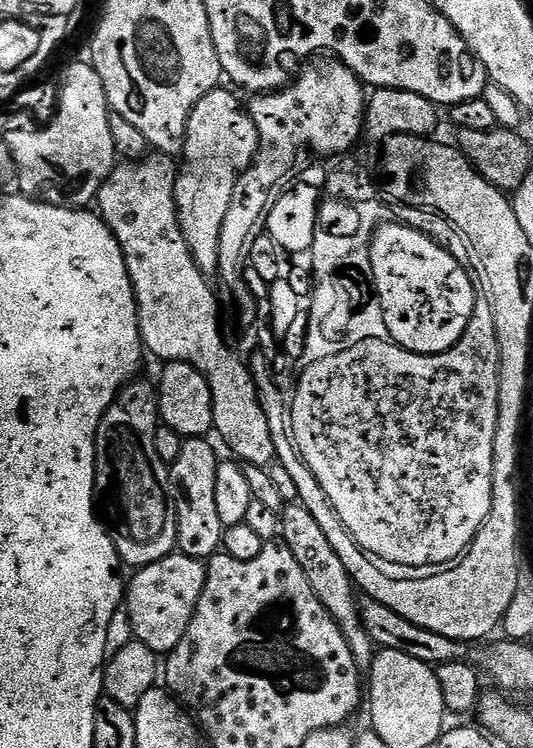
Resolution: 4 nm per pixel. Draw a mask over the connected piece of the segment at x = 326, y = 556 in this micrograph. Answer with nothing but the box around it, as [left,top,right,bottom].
[279,502,374,670]

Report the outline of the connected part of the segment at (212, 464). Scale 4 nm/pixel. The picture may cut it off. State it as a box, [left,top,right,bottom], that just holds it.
[170,438,224,561]

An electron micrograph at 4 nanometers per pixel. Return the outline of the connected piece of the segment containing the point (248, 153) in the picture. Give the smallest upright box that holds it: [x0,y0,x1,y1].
[176,86,260,278]

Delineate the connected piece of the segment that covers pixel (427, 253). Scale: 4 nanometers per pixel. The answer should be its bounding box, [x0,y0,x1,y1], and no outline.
[370,222,478,355]

